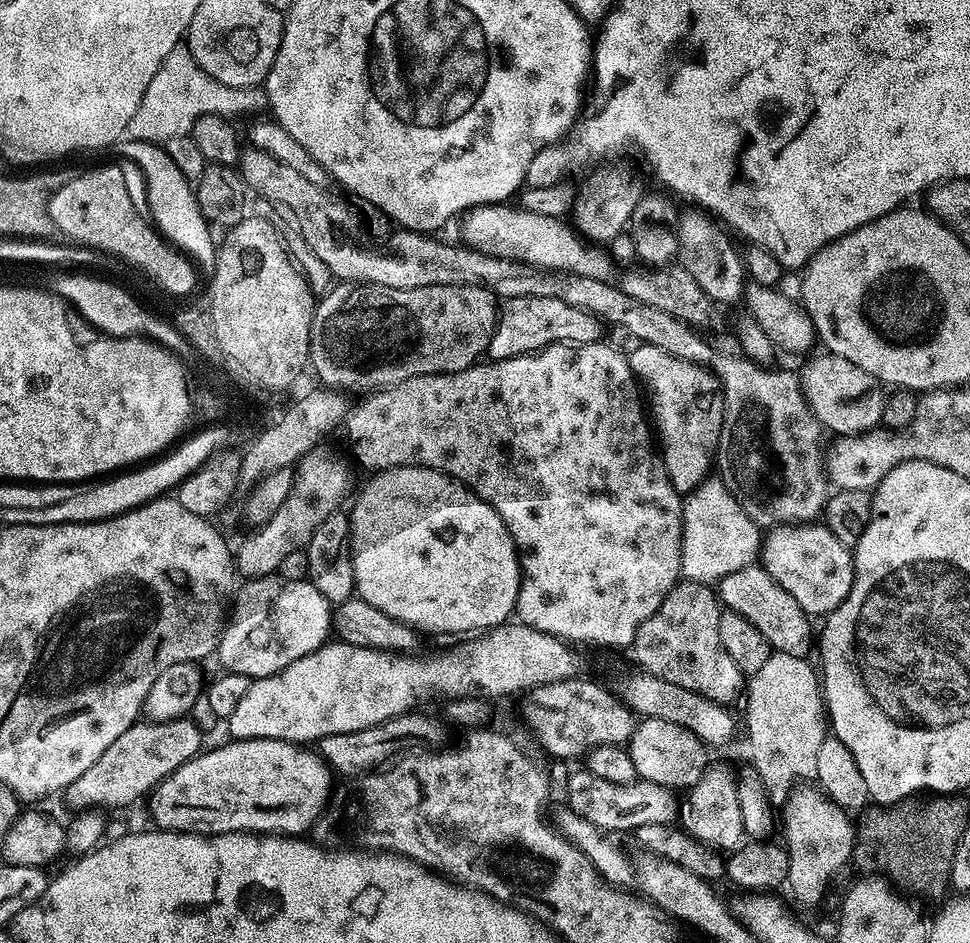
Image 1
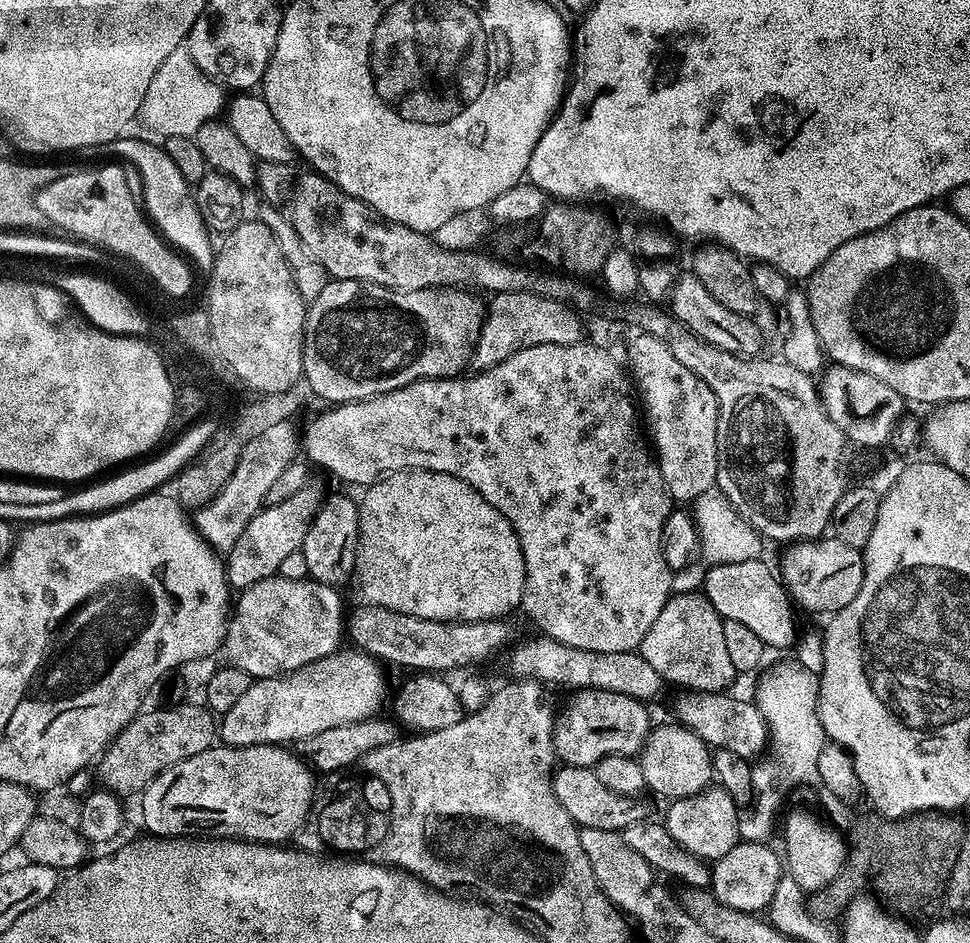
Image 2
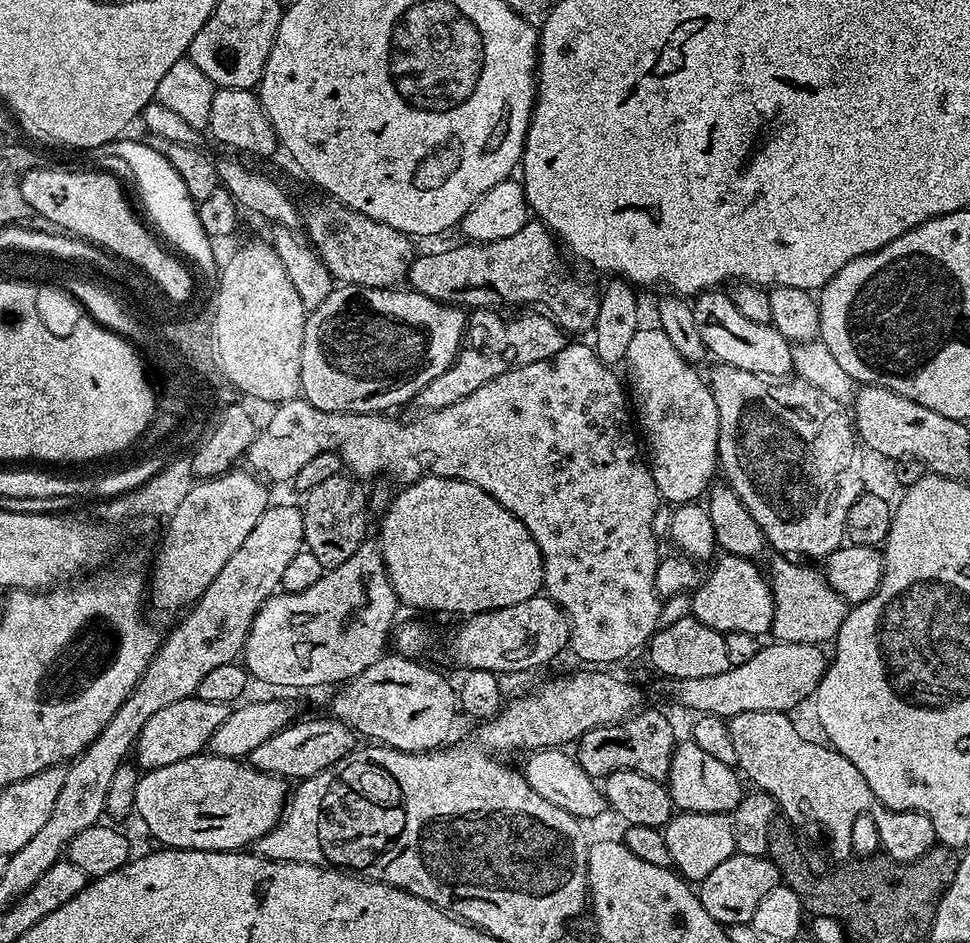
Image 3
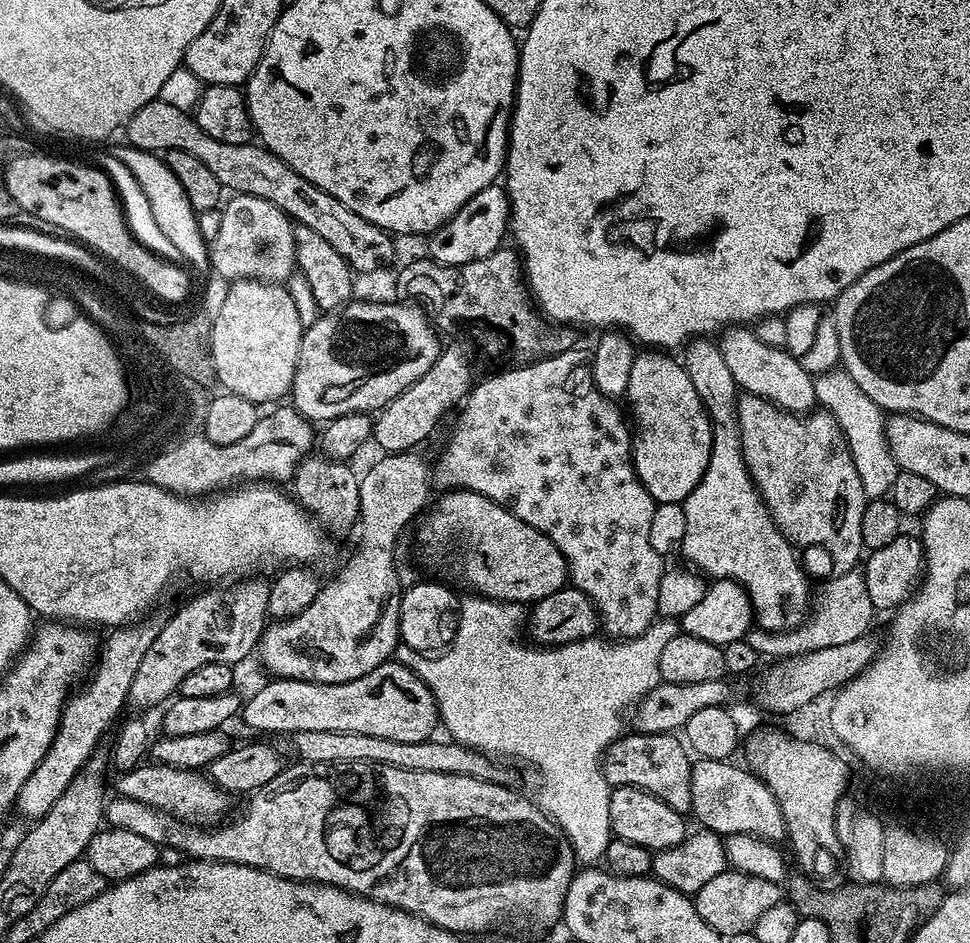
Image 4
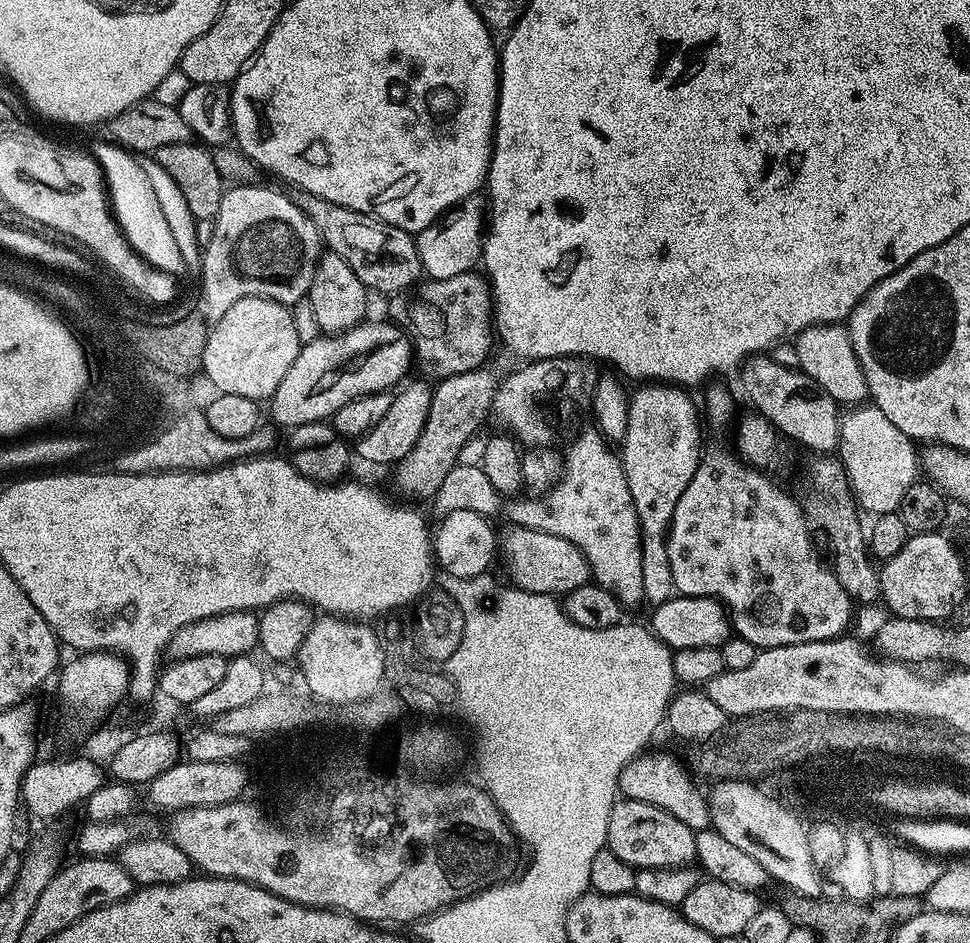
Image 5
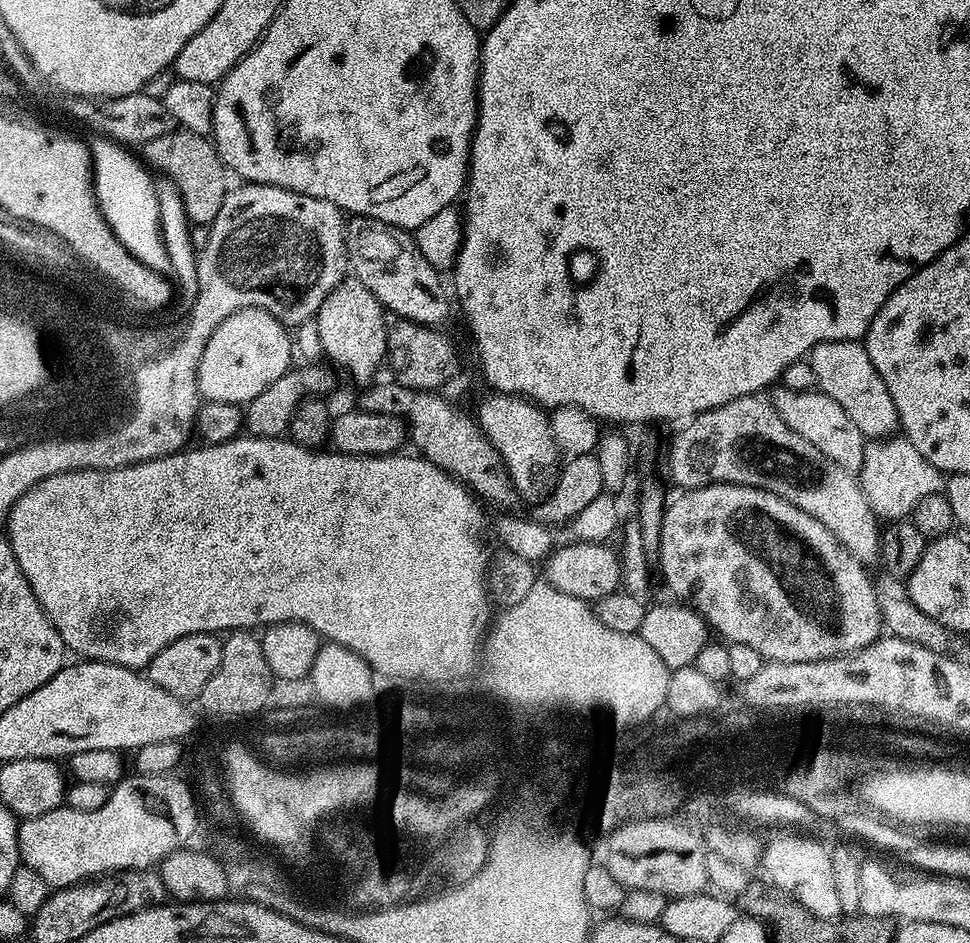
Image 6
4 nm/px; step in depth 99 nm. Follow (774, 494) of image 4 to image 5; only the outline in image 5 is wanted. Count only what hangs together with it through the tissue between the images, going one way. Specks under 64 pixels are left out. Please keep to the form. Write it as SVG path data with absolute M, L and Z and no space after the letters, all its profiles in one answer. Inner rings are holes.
M820 458L817 460L820 461L817 462L816 469L812 472L812 484L816 487L816 493L809 498L808 504L806 503L807 515L814 521L817 529L820 527L832 539L832 548L836 551L834 566L849 596L859 603L860 600L864 604L877 603L880 600L880 574L877 565L870 559L865 529L860 529L861 513L853 499L848 476L839 459Z

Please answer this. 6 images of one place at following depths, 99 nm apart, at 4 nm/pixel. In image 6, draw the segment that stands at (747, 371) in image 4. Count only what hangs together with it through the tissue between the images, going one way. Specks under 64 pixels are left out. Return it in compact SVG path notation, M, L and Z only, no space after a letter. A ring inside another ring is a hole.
M776 386L771 389L770 399L774 410L778 410L782 422L786 422L786 426L790 426L790 430L794 430L794 434L806 438L806 442L810 442L810 446L822 450L822 454L826 454L826 458L838 462L838 466L842 466L842 470L853 474L859 473L863 464L866 438L860 433L858 426L854 426L854 422L850 422L846 410L842 410L842 406L838 406L838 402L834 402L834 398L830 398L825 392L819 390L799 392Z

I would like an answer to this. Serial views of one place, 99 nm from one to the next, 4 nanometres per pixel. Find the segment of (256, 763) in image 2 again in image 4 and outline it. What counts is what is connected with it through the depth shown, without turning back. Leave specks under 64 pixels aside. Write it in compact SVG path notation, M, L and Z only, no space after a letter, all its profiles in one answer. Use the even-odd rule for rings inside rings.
M144 762L139 767L121 772L116 776L116 792L126 798L134 798L134 802L146 802L146 806L154 806L174 818L183 820L186 824L197 826L215 826L229 815L228 800L229 793L223 792L212 780L209 780L203 771L190 768L170 768L165 764L155 762Z

